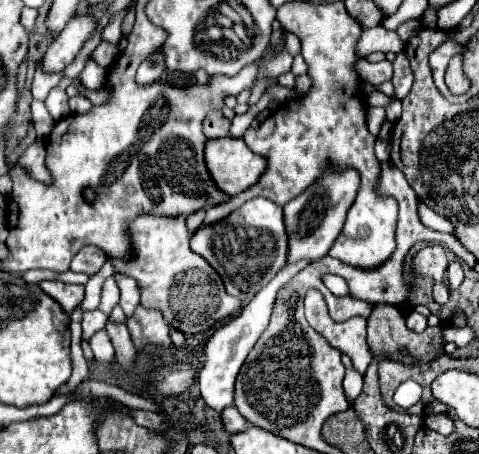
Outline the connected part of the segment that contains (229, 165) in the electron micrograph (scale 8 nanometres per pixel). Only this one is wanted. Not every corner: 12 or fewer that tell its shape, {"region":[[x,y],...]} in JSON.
{"region":[[241,138],[205,142],[215,186],[233,196],[263,174],[265,160]]}

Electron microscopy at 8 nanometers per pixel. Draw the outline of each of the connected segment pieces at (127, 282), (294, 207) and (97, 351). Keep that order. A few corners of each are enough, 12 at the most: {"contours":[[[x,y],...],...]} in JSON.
{"contours":[[[117,274],[119,305],[127,318],[139,304],[135,279]],[[355,170],[323,174],[283,206],[287,264],[315,262],[355,200]],[[105,330],[89,342],[101,364],[115,362],[115,350]]]}

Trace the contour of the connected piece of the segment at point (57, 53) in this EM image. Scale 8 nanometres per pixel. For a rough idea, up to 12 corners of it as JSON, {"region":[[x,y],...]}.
{"region":[[91,14],[71,18],[47,48],[43,68],[61,72],[97,32]]}

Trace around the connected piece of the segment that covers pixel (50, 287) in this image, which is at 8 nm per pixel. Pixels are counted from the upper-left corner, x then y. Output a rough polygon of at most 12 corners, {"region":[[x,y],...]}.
{"region":[[39,282],[67,316],[83,302],[85,286]]}

